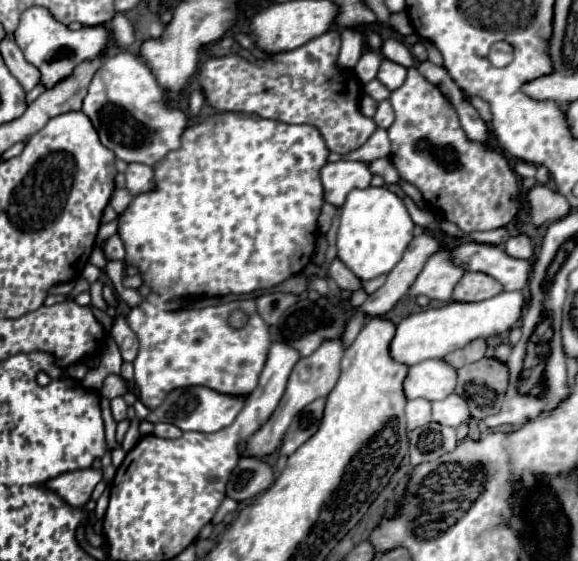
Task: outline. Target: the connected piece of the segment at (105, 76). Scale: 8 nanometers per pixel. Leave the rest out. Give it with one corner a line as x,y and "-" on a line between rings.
126,50
108,56
100,64
88,86
82,112
98,130
100,142
112,150
116,158
150,168
180,146
182,134
190,126
188,116
166,102
164,88
158,84
150,66
140,56

